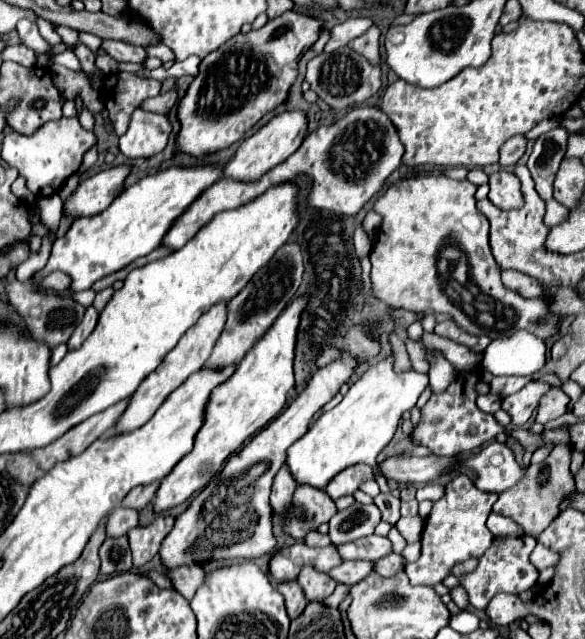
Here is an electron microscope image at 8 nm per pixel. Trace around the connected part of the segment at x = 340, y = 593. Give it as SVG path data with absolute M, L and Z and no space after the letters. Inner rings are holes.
M338 584L335 590L327 599L325 599L324 604L327 608L338 607L341 601L349 593L350 587L347 585Z

